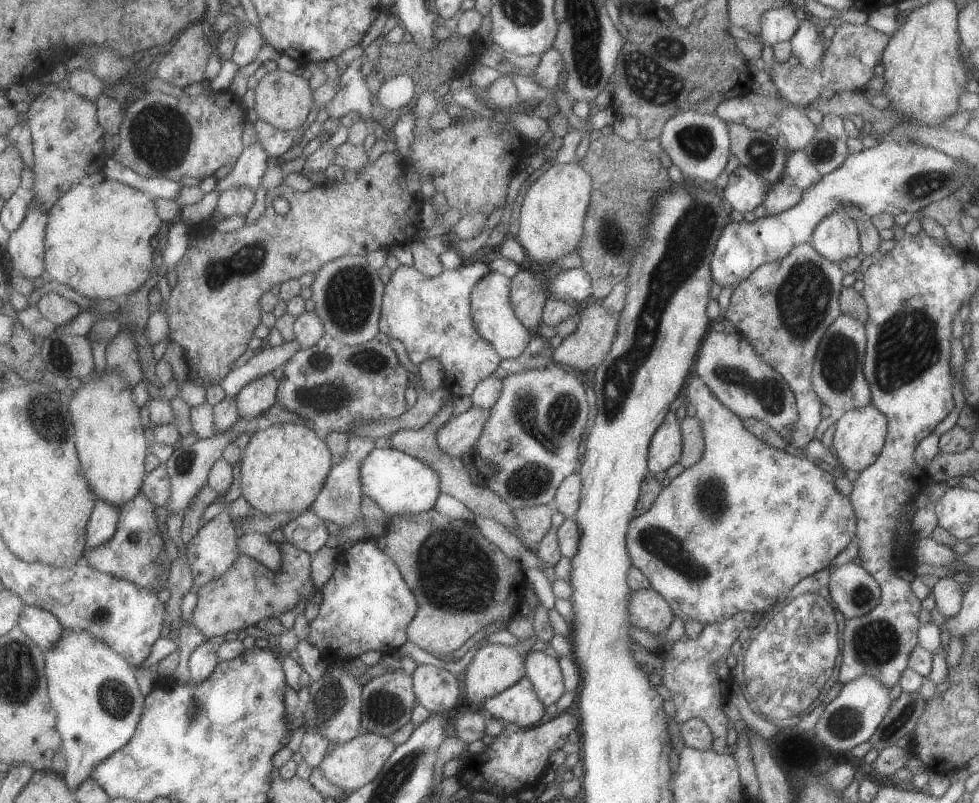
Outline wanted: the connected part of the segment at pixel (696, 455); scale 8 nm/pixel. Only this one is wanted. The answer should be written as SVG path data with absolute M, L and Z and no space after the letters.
M684 417L681 421L681 433L683 438L683 451L681 464L687 469L696 464L703 455L705 440L703 437L703 426L698 417Z

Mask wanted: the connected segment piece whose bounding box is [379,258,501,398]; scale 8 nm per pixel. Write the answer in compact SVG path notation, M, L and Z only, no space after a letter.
M478 259L463 261L458 268L443 270L438 276L427 277L414 265L400 265L393 270L390 280L385 284L379 330L390 338L402 341L410 360L419 366L426 359L438 359L445 368L444 387L456 397L471 396L481 380L493 374L498 368L501 358L495 348L480 336L476 330L471 313L470 295L476 282L487 272L488 264Z

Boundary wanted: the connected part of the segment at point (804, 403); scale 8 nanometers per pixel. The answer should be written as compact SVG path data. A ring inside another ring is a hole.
M804 243L795 246L782 260L761 264L746 280L740 282L731 295L727 311L721 317L728 318L734 324L736 330L755 348L759 357L774 367L794 391L799 419L788 443L799 449L806 448L814 440L817 424L823 419L820 415L823 402L812 384L813 364L824 333L843 314L839 296L844 276L845 272L839 264L830 262L816 252L811 243Z

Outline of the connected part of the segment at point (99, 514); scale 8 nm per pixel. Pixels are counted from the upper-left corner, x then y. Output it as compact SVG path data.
M96 499L87 528L87 548L98 546L116 532L121 508L104 499Z

